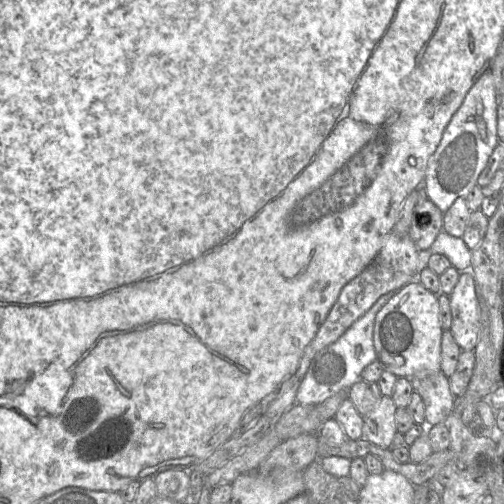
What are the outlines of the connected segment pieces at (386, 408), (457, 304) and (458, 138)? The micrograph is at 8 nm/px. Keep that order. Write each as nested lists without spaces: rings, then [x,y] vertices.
[[[382,395],[375,408],[363,417],[362,438],[378,447],[389,448],[397,432],[396,410],[392,396]]]
[[[462,273],[450,298],[452,322],[450,331],[463,350],[473,351],[479,340],[479,300],[471,273]]]
[[[491,71],[482,74],[465,95],[463,102],[448,122],[435,152],[428,160],[424,187],[428,198],[442,211],[447,211],[458,197],[465,197],[477,185],[477,179],[485,168],[494,148],[499,143],[497,135],[497,107],[499,97]]]

